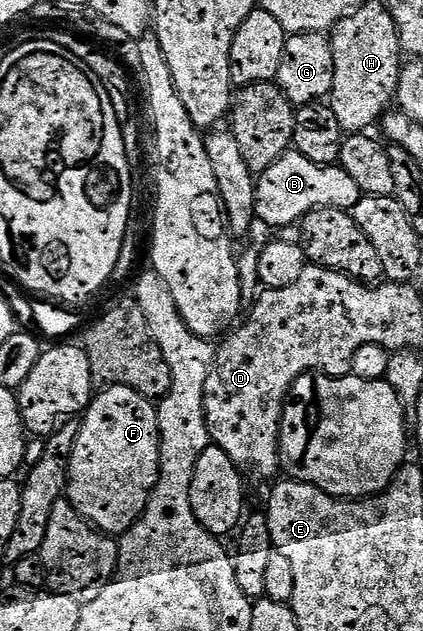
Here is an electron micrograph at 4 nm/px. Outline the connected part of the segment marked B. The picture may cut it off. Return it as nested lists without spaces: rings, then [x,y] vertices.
[[[290,149],[258,177],[255,199],[255,216],[270,227],[286,227],[317,208],[351,209],[364,196],[358,183],[337,164],[319,164]]]

